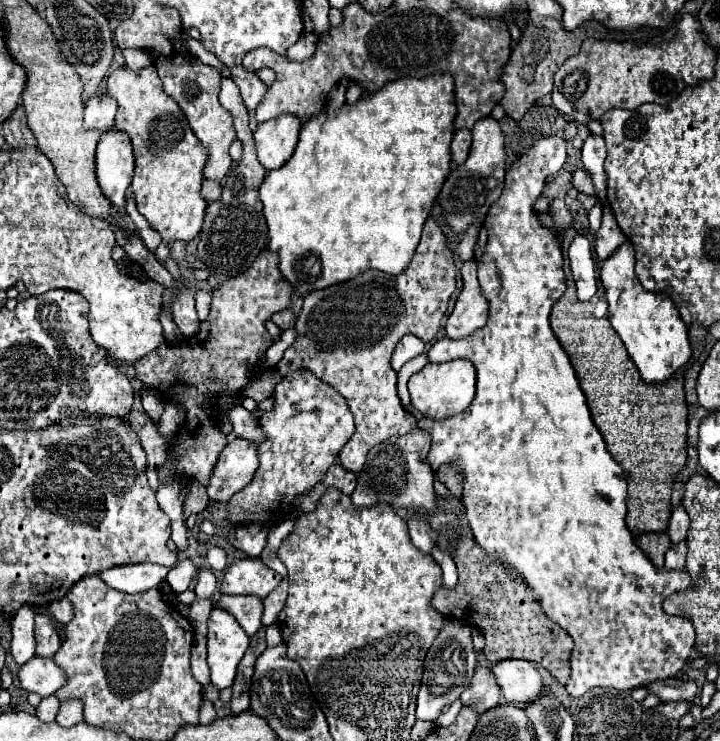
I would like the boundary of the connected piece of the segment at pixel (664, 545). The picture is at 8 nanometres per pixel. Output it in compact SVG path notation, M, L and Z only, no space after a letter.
M645 533L641 537L635 539L637 547L643 549L643 553L651 559L651 563L657 569L663 569L663 561L665 561L665 553L671 547L669 535L667 533Z

